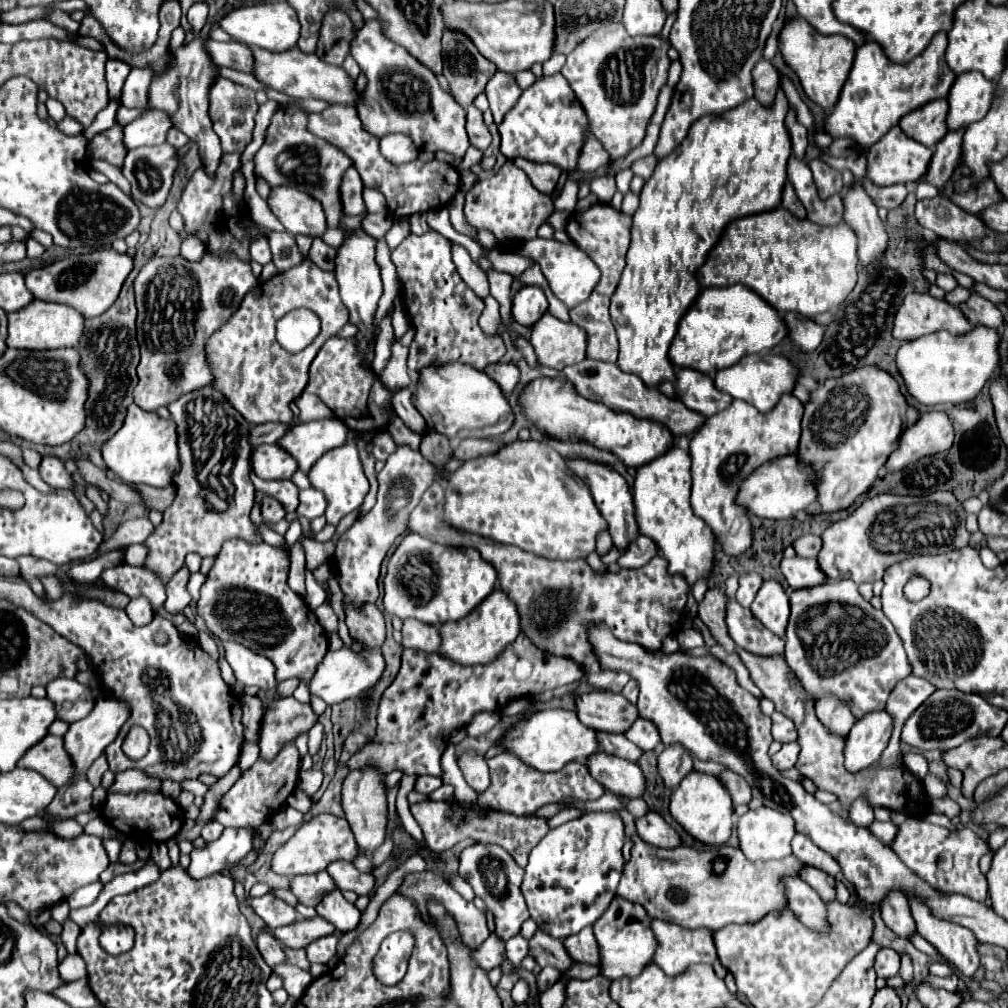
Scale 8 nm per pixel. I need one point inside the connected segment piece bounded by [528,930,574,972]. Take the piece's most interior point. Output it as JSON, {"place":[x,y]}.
{"place":[546,951]}

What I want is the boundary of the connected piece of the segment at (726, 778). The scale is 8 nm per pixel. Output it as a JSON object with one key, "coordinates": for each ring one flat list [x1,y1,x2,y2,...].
{"coordinates":[[724,770,724,772,718,774,718,780,720,780,722,784,726,784,726,790,728,790,734,806,738,806,738,804,748,804,748,802,752,800,750,786,746,784,746,780,744,780,742,776]]}

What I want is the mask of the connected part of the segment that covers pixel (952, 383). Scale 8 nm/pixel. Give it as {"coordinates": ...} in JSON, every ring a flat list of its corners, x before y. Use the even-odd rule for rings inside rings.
{"coordinates":[[974,326,970,332,950,336,948,332,934,332,916,340,904,342,898,350,896,362,906,382,908,392,922,404,962,404,974,400,984,388,986,380,1000,368,1000,334,988,326]]}

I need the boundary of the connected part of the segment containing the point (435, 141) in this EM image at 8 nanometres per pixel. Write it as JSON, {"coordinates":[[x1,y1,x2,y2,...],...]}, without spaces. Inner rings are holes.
{"coordinates":[[376,20,364,22,362,30,356,32,352,44,352,56,368,80,362,92,362,102,358,102,356,106,362,126,366,126,366,130,378,138,400,132,410,136,420,150,444,150,448,154,454,154,456,158,462,158,470,146,464,128,466,112,450,98,450,94,440,88,436,76,430,74,430,70,422,66,422,62,410,56,408,50,386,38,380,22]]}

